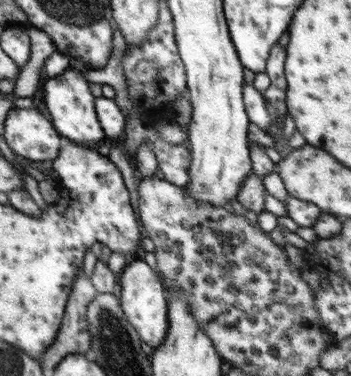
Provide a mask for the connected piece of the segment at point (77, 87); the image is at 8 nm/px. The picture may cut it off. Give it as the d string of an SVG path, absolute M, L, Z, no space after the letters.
M66 69L62 75L51 79L45 77L45 85L42 91L43 105L46 106L52 125L60 136L67 138L70 142L96 148L97 145L107 142L102 127L97 118L95 110L95 97L90 91L90 83L76 69Z

